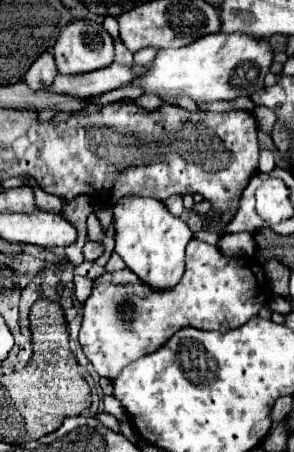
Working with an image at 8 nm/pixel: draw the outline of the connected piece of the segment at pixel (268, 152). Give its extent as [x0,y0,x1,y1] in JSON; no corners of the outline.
[260,145,276,173]

